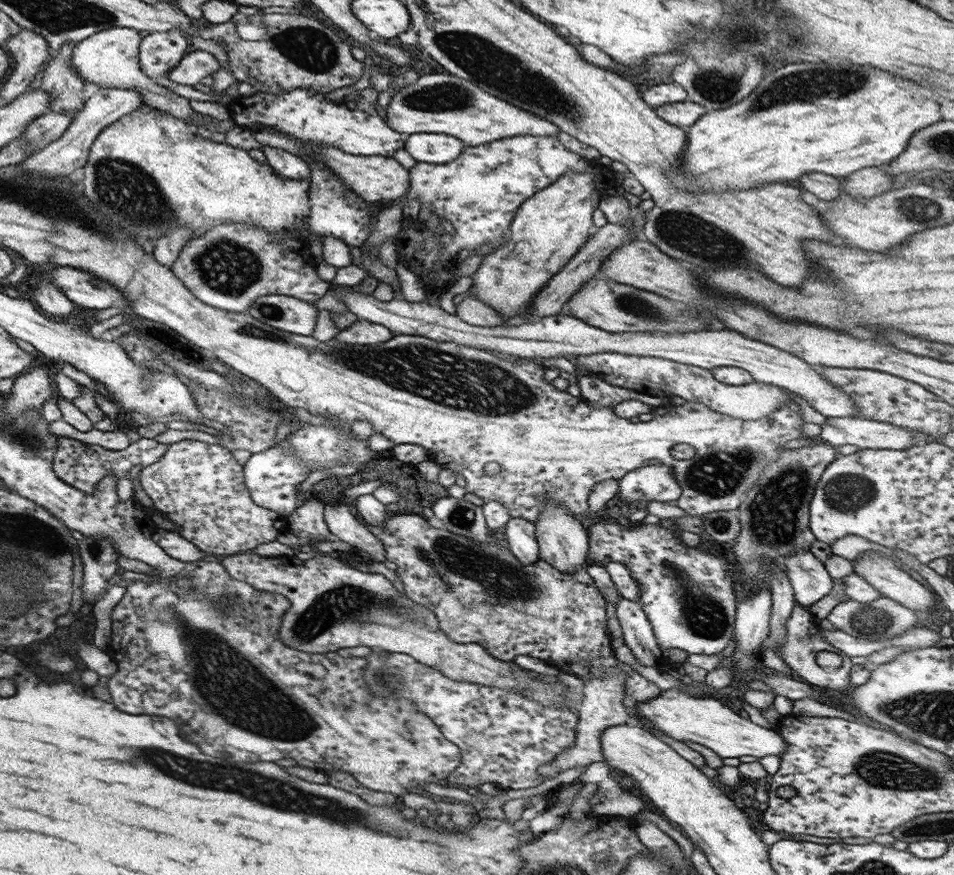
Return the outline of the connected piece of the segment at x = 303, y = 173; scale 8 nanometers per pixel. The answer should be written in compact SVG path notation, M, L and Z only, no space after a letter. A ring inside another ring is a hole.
M261 145L267 164L273 168L275 176L287 180L307 179L310 175L309 166L303 158L291 154L279 147Z

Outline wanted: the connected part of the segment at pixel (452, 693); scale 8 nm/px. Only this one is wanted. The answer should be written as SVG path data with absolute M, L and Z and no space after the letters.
M372 650L364 658L367 665L361 678L371 696L409 700L460 750L460 764L447 775L449 784L477 788L491 782L499 789L511 790L536 786L543 782L537 767L551 763L559 751L573 744L578 716L561 704L543 706L521 692L451 680L403 653L383 653L381 657Z

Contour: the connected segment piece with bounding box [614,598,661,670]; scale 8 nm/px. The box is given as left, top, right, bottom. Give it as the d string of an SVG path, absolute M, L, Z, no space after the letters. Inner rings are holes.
M621 598L614 607L615 616L621 627L623 644L629 648L631 654L633 654L636 659L636 662L640 665L659 670L657 662L661 660L661 650L656 643L651 625L649 624L645 613L641 610L641 607L637 605L637 602L623 598Z

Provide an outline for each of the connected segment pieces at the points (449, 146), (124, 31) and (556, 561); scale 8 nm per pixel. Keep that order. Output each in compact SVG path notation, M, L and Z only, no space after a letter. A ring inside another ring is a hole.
M418 132L406 135L401 147L416 163L443 164L459 156L463 146L455 136Z
M107 28L94 32L92 36L74 44L69 64L75 70L75 74L79 74L85 80L89 89L107 87L135 90L141 94L143 105L148 105L157 111L163 111L192 127L194 110L189 107L189 101L179 96L179 92L172 92L157 85L141 72L137 62L137 52L142 37L143 35L137 33L133 28Z
M541 501L540 518L533 522L535 528L535 540L538 544L538 558L551 564L557 572L571 574L579 568L586 568L587 548L589 541L587 532L580 525L581 520L578 516L569 515L565 508L561 508L557 503L551 501Z

